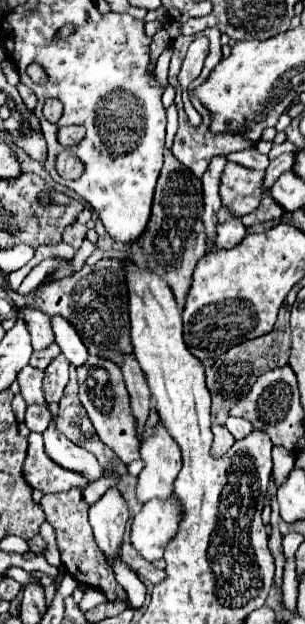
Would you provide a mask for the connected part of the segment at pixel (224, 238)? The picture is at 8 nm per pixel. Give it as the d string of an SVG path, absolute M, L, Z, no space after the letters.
M230 219L224 225L218 225L218 237L216 237L216 247L218 249L232 249L236 247L244 237L246 237L246 225L240 219Z

